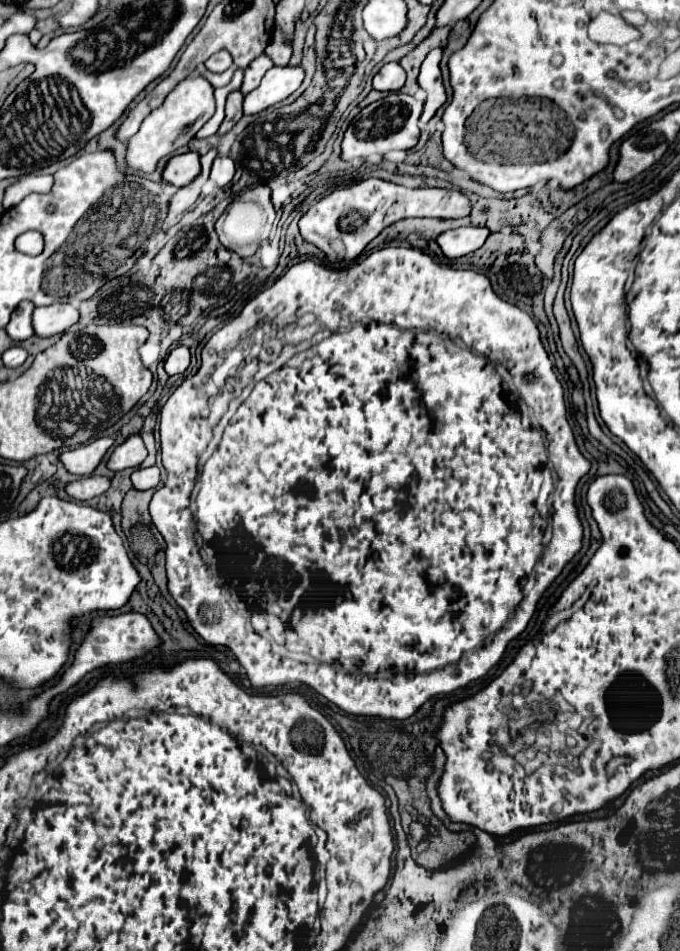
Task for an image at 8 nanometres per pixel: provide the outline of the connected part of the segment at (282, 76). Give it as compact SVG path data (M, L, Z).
M274 66L262 78L262 84L244 96L244 114L258 114L272 104L286 100L304 80L302 66Z

